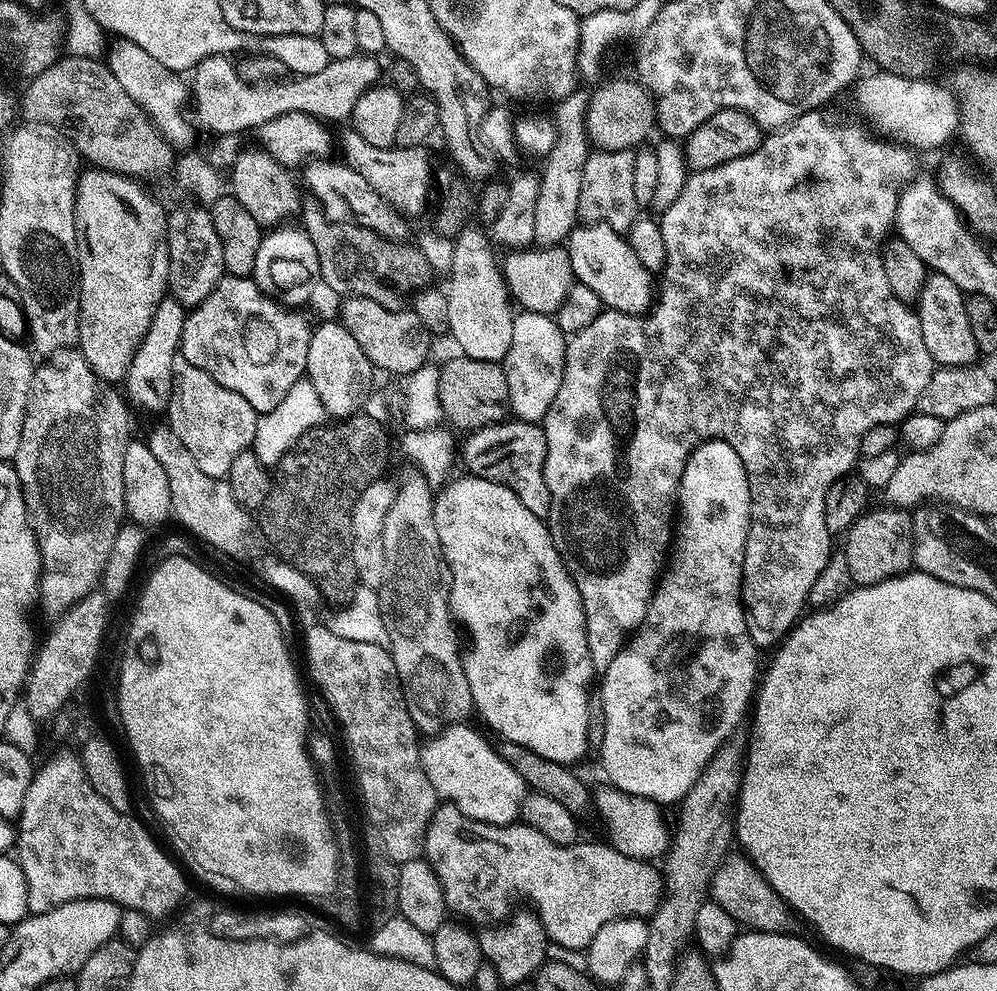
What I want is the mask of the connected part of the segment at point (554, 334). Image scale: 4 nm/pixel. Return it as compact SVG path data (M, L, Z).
M523 310L515 313L509 352L502 361L508 387L508 407L515 419L543 421L546 410L550 410L550 402L554 402L558 394L558 386L562 386L567 349L564 332L551 315Z

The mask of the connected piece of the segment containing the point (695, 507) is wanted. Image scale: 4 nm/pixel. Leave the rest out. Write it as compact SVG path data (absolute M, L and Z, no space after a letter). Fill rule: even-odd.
M705 439L684 463L678 493L678 523L670 545L672 561L659 577L646 618L602 673L604 681L598 695L605 707L605 738L598 757L611 787L633 794L650 794L661 806L683 801L718 746L739 729L736 727L744 711L747 708L749 711L758 684L758 649L750 638L748 618L740 603L740 586L744 582L744 547L751 521L752 495L742 458L724 440Z

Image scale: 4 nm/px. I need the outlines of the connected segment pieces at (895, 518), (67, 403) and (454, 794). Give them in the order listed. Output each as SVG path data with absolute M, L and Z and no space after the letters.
M883 506L878 512L865 511L848 529L843 537L842 551L846 566L850 566L853 585L863 586L886 582L895 576L902 576L913 567L914 534L912 533L913 513L900 508Z
M78 350L54 352L43 363L32 373L14 467L22 486L28 521L40 548L38 604L48 612L63 614L79 600L97 591L106 558L110 558L110 550L114 547L114 538L126 520L122 466L130 439L129 405L121 393L120 397L112 389L115 387L93 374Z
M467 723L452 724L440 732L429 735L420 745L420 761L426 770L426 778L430 778L430 786L434 786L437 797L441 801L453 804L462 814L487 824L515 824L520 820L520 807L526 795L522 778L518 778L510 762L500 756L495 747L491 748Z

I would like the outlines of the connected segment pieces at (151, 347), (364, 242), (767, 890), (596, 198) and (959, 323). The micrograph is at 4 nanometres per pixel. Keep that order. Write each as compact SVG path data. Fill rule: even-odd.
M165 298L158 306L158 310L154 310L150 330L146 330L146 338L142 338L126 377L126 385L128 384L126 396L133 405L136 403L138 407L145 408L148 412L163 413L168 403L172 401L172 363L180 351L185 315L186 309L171 298Z
M320 216L313 218L312 228L309 227L307 233L310 242L314 242L314 250L318 250L320 280L323 287L325 284L326 287L341 292L341 297L344 298L349 296L370 298L374 302L378 302L378 306L386 306L393 310L403 309L409 296L415 290L429 287L431 280L428 279L433 279L434 273L415 243L387 240L374 230L363 228L361 224L351 222L327 222L328 224L324 224L325 217Z
M729 854L721 860L716 872L711 876L711 903L722 906L726 914L736 919L737 925L753 932L781 932L788 934L793 931L794 913L788 903L772 889L770 882L761 874L756 865L747 855Z
M596 150L589 154L586 166L582 170L582 190L578 197L578 214L583 223L605 224L621 234L627 234L634 226L642 208L634 198L635 157L636 152L632 150Z
M932 272L926 278L924 289L918 301L918 315L922 326L922 342L926 342L926 350L930 350L933 361L946 368L964 368L967 364L977 363L981 355L974 342L974 333L970 330L970 322L966 319L966 296L946 274Z

